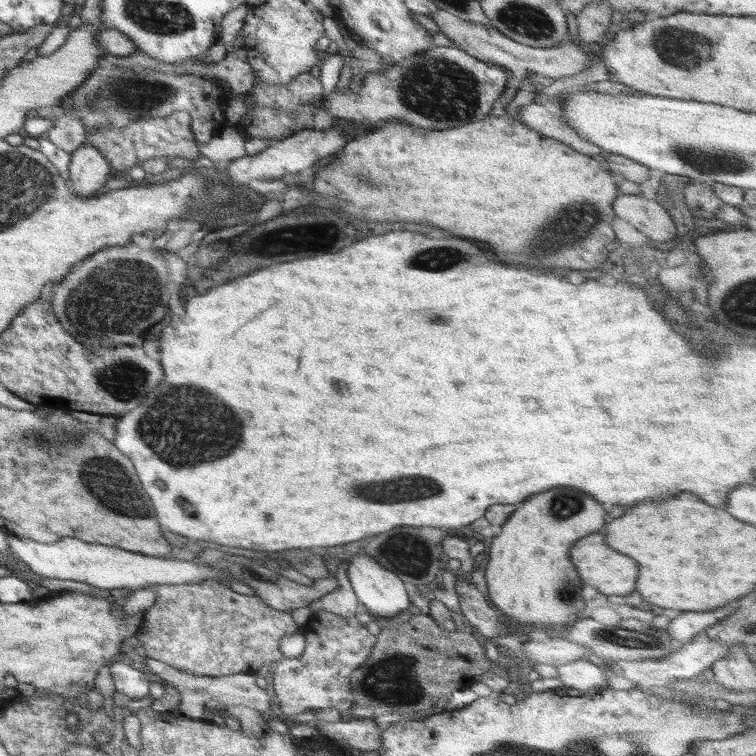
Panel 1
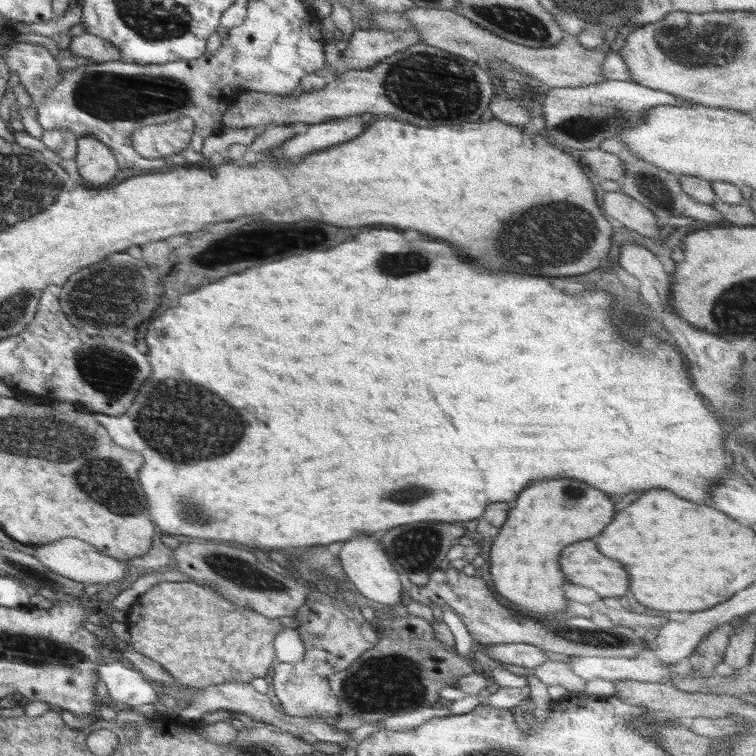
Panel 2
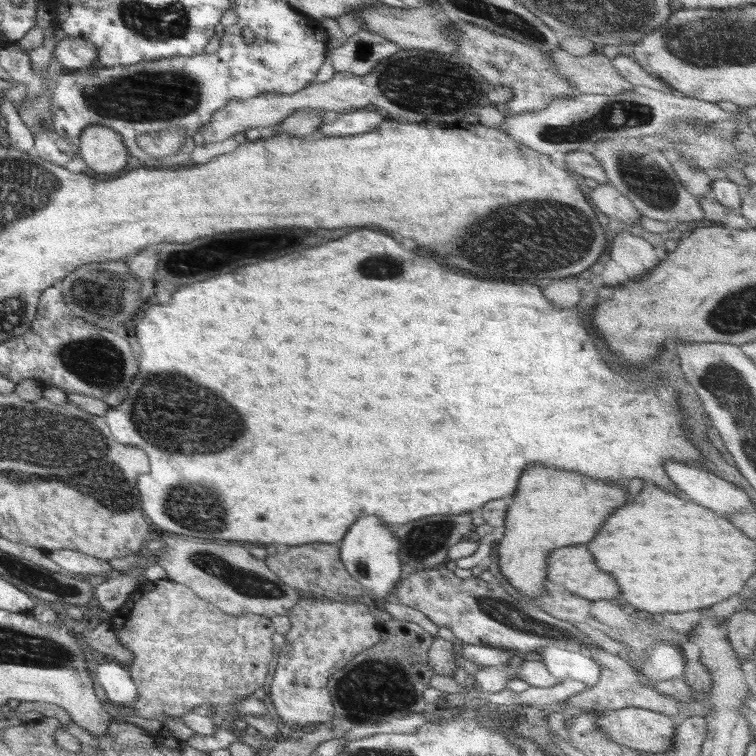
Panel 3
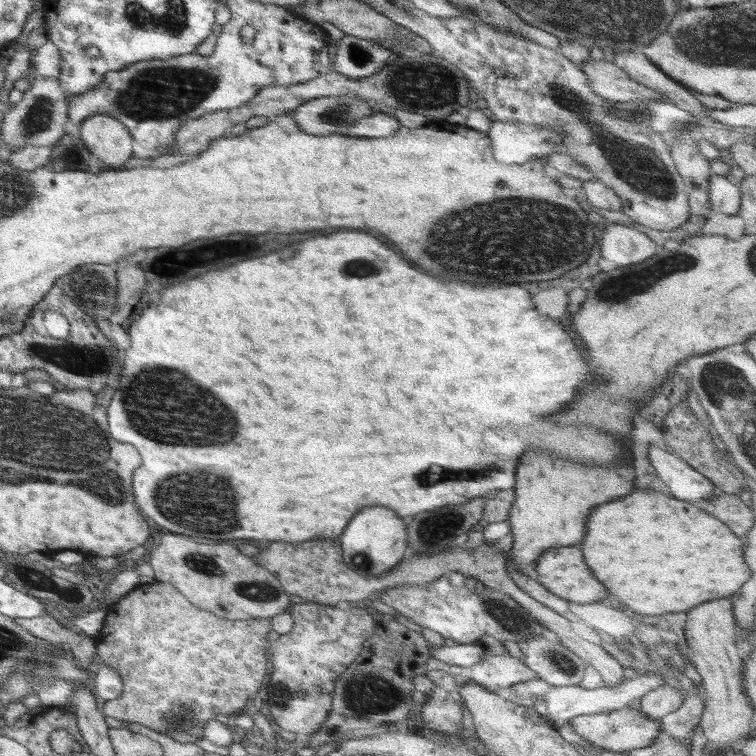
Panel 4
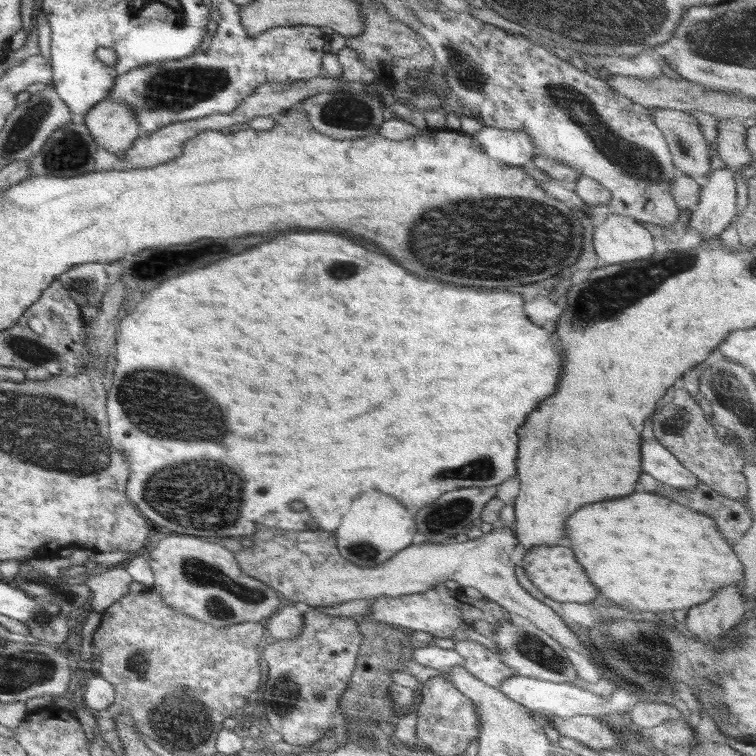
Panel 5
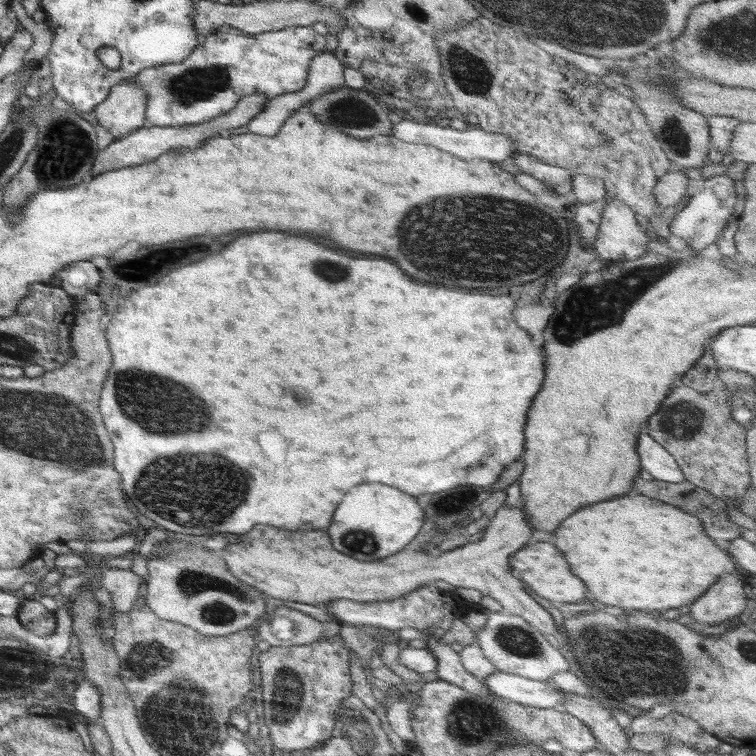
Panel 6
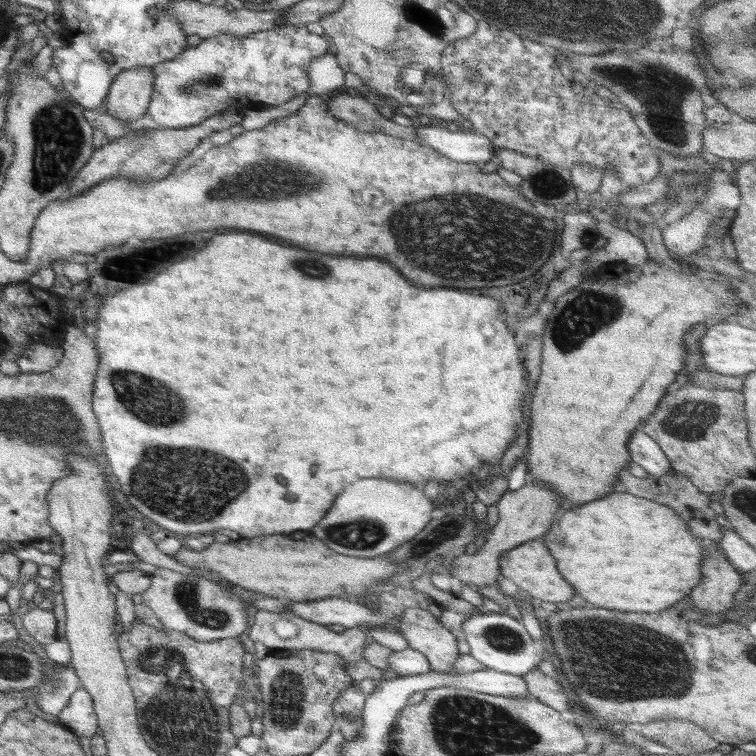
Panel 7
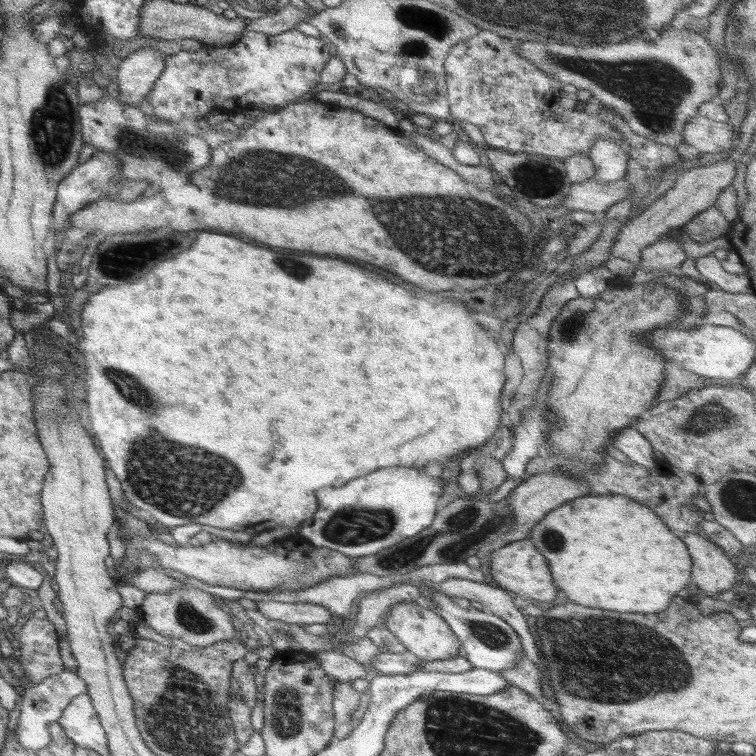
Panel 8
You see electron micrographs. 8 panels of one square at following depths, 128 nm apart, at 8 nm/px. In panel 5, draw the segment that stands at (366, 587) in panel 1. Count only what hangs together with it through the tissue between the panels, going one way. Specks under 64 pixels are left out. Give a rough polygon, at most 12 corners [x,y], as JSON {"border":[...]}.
{"border":[[364,492],[336,530],[340,556],[372,568],[408,548],[414,516]]}

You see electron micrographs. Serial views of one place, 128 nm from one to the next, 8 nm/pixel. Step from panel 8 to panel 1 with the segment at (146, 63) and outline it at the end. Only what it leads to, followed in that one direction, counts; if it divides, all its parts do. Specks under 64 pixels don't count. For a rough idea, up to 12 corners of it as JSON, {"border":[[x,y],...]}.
{"border":[[92,145],[71,153],[69,184],[79,197],[105,190],[111,166]]}

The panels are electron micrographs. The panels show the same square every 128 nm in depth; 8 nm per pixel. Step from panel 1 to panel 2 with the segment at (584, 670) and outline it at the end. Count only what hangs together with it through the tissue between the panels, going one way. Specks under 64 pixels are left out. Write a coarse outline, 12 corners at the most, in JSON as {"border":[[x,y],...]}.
{"border":[[544,661],[534,676],[546,686],[563,686],[573,696],[588,680],[563,661]]}

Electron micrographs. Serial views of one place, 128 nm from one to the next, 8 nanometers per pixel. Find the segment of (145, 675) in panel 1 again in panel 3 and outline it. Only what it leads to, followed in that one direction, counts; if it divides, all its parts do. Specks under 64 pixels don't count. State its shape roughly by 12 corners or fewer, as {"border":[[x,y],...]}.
{"border":[[105,657],[96,680],[110,702],[130,704],[136,685],[124,664]]}

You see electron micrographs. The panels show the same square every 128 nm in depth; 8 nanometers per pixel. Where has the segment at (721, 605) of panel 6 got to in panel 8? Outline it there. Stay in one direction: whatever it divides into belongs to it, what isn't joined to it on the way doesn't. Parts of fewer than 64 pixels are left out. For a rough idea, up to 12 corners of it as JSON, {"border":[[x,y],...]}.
{"border":[[702,533],[680,539],[692,559],[698,594],[736,587],[741,570]]}

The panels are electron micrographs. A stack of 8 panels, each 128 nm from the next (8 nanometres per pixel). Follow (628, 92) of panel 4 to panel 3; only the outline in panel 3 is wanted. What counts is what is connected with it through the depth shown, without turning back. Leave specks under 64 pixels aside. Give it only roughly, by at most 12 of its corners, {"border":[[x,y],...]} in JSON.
{"border":[[549,51],[576,93],[614,96],[633,88],[597,53]]}

